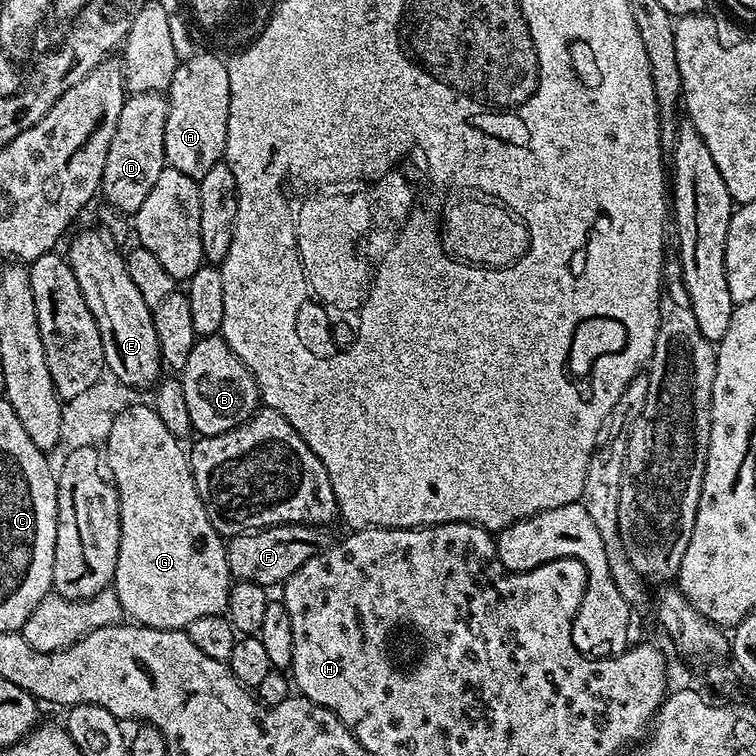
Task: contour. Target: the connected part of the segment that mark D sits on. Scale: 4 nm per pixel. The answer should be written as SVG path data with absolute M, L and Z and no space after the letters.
M137 92L124 101L122 118L118 118L118 130L114 130L110 154L106 154L106 170L102 174L102 196L121 214L135 214L138 206L146 202L146 194L150 194L154 182L158 182L158 174L162 174L166 166L167 113L168 101L158 92Z

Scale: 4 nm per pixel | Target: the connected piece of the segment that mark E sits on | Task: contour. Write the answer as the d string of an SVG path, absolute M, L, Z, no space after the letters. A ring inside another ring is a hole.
M99 231L80 232L66 251L66 259L74 270L74 278L78 278L78 286L82 290L82 298L86 298L86 306L90 306L90 314L94 314L94 322L102 338L104 367L112 370L131 388L151 389L162 376L153 309L146 306L138 286L134 286L127 259L111 247L116 249Z

